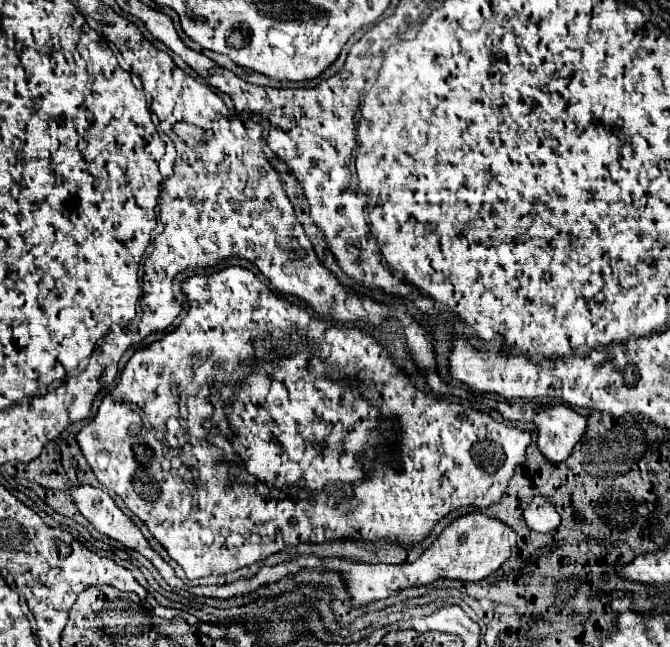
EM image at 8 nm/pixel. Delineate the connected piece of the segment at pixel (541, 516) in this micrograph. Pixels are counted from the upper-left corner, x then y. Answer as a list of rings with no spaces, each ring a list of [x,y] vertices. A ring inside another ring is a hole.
[[[536,496],[522,515],[531,530],[543,534],[553,532],[561,522],[555,506],[543,496]]]

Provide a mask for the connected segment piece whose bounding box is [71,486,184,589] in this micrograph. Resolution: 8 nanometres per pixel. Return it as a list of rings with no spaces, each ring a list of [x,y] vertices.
[[[79,486],[79,488],[73,488],[73,490],[71,490],[71,498],[75,500],[79,512],[89,520],[89,524],[95,526],[95,530],[97,530],[99,534],[103,534],[103,536],[107,536],[107,538],[113,538],[113,540],[121,542],[125,548],[131,548],[131,550],[143,554],[143,556],[156,567],[167,584],[175,589],[184,588],[182,580],[175,575],[174,570],[149,546],[149,542],[145,540],[145,536],[141,534],[141,530],[117,508],[117,504],[113,502],[113,498],[111,498],[105,490],[95,488],[95,486]]]

